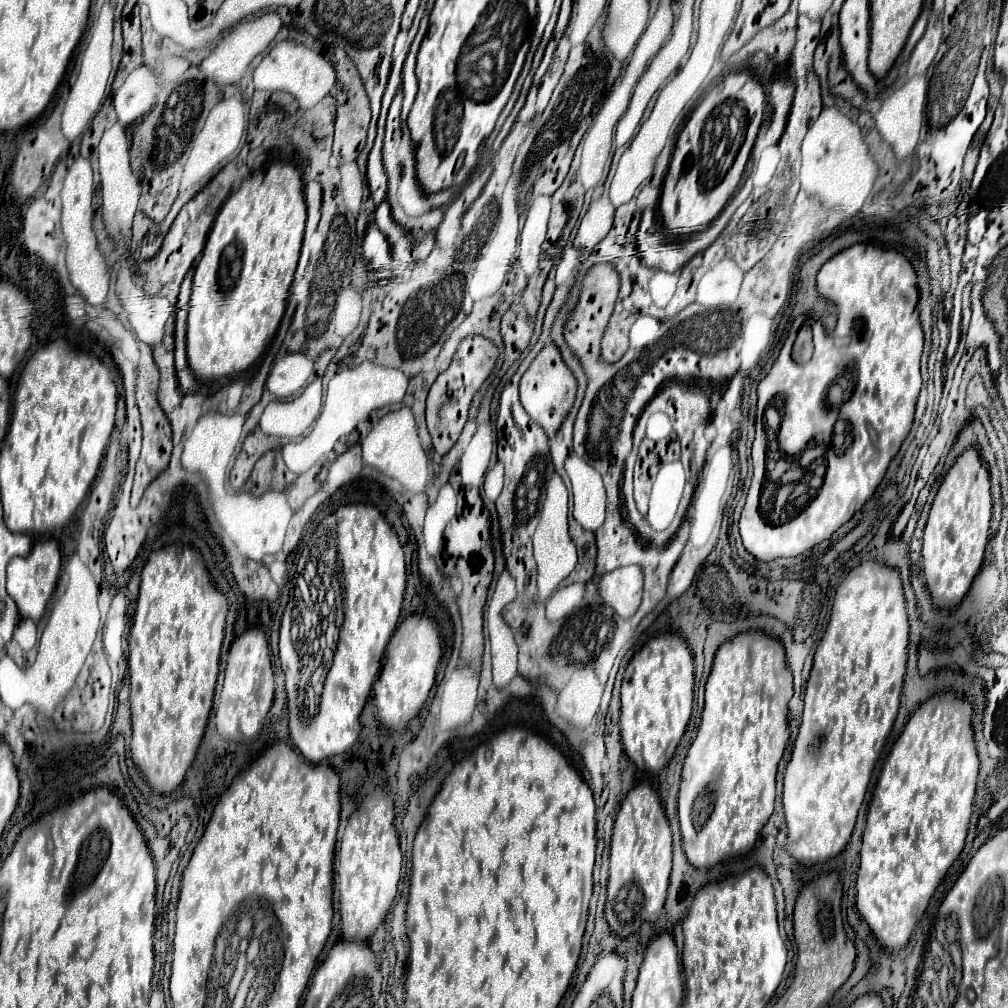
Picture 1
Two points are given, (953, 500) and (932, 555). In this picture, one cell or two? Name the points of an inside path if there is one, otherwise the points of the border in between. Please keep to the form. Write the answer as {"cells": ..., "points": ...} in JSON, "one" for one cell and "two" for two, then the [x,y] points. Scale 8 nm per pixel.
{"cells":"one","points":[[945,527]]}

